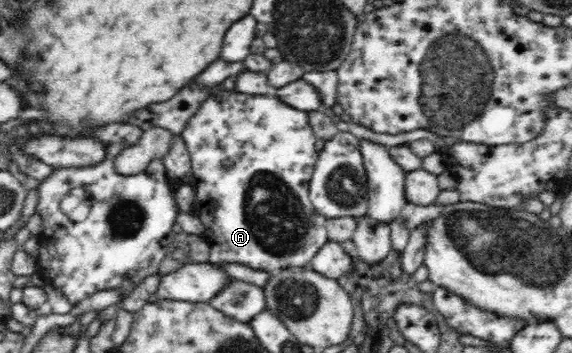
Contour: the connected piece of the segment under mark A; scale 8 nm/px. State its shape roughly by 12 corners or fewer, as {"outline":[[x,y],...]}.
{"outline":[[220,92],[181,132],[209,261],[306,267],[329,238],[309,113]]}

